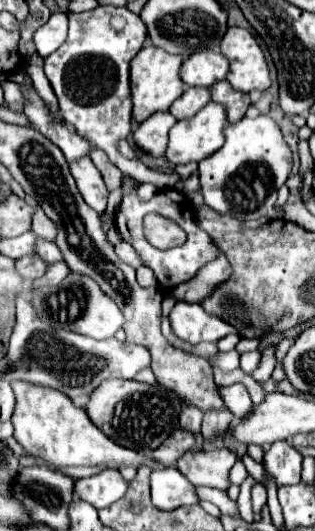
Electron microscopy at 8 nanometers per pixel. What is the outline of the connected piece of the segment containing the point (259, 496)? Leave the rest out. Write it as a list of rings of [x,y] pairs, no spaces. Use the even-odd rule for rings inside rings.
[[[255,484],[255,488],[252,488],[252,510],[253,513],[260,513],[263,504],[267,502],[267,490],[263,484]]]

